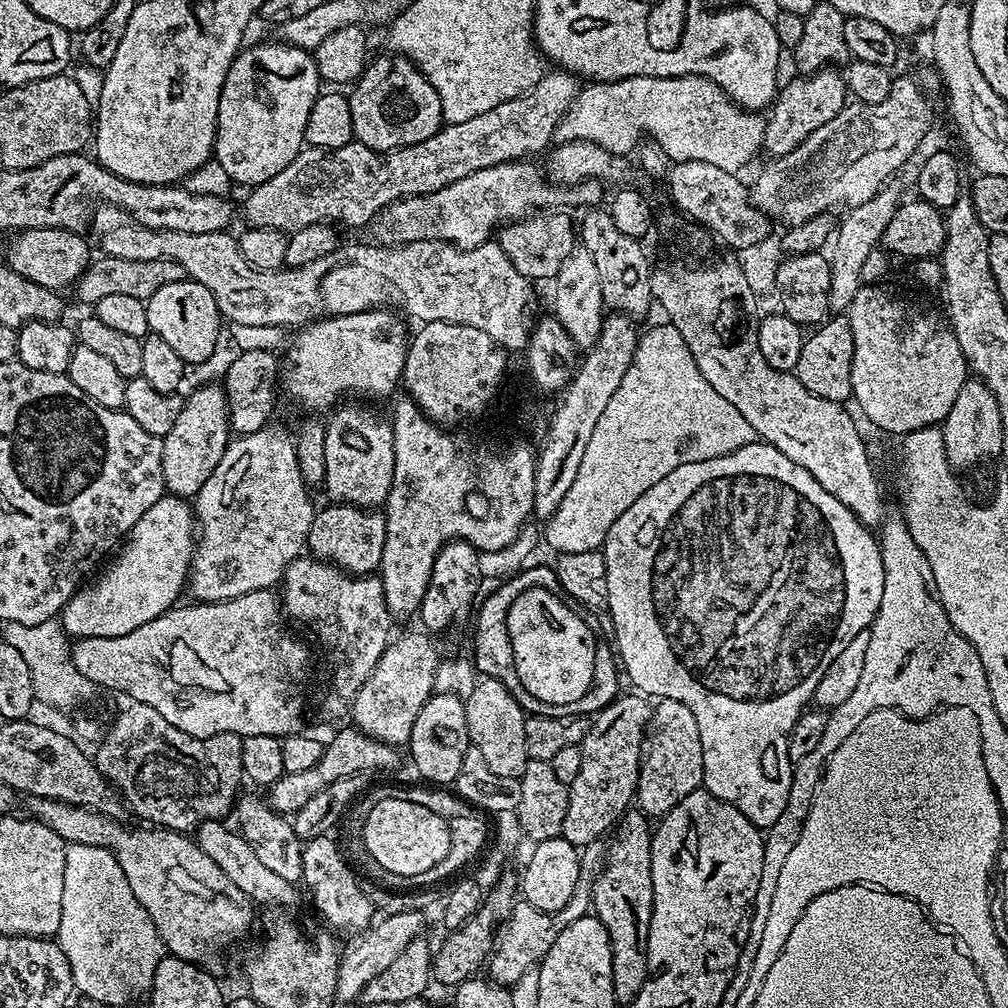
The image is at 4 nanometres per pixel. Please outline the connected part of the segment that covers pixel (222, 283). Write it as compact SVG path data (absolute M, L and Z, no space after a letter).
M129 219L108 227L112 228L104 232L103 255L130 258L138 262L178 262L187 279L197 280L202 286L206 286L206 290L210 290L210 294L214 294L214 302L218 302L221 317L227 323L229 320L230 323L241 324L244 328L288 328L291 324L303 326L326 316L345 316L371 308L391 306L405 317L413 316L416 322L450 322L458 326L478 326L478 330L486 330L486 334L490 334L496 344L512 353L519 348L520 351L527 349L534 317L537 315L536 308L532 305L536 300L536 292L532 289L535 288L533 281L514 270L514 264L510 262L510 258L506 258L502 246L495 239L488 240L482 246L474 246L474 250L455 248L452 244L439 240L419 240L399 246L381 246L376 242L344 242L332 253L317 258L308 265L297 268L285 266L274 272L264 272L246 262L239 239L235 235L231 236L231 231L228 230L214 234L186 234L182 230L147 228Z

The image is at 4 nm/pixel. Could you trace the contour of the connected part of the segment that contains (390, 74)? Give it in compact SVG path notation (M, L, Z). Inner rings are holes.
M387 54L371 61L368 67L351 85L348 101L350 102L350 122L354 122L352 131L355 143L364 144L375 152L389 152L395 148L414 146L418 142L426 142L444 124L442 102L438 98L438 90L430 86L430 82L417 70L416 65L407 56Z

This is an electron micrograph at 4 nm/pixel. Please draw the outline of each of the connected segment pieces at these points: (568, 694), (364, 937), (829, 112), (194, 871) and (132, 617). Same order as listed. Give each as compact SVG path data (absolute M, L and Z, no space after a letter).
M551 588L522 590L510 606L506 626L512 664L522 686L541 705L580 702L591 684L598 636L579 614L571 603L565 602Z
M413 910L381 915L381 920L379 917L375 923L365 928L363 932L353 939L356 941L349 946L347 951L343 951L340 958L338 986L336 987L337 1001L359 1001L364 987L372 982L374 978L378 978L378 974L382 974L382 970L388 969L390 962L394 962L394 958L398 958L398 954L402 954L402 950L406 950L406 946L410 946L410 942L423 933L420 932L424 928L422 913L423 911Z
M829 66L811 74L800 74L795 77L797 80L790 81L788 85L785 83L779 89L770 108L772 117L767 117L764 126L763 151L769 152L769 157L790 154L790 150L794 150L802 141L810 138L810 134L814 134L818 126L826 126L830 118L834 118L846 107L846 80L836 71L835 67Z
M40 796L31 797L28 804L31 810L29 813L52 828L65 843L98 846L113 852L116 861L122 866L122 874L126 874L126 882L130 882L130 890L134 890L134 898L138 898L146 914L150 914L165 949L171 955L189 960L191 964L199 964L207 972L216 974L224 964L223 958L220 957L224 947L242 939L251 930L254 904L242 890L238 890L237 886L230 882L221 867L209 855L203 853L191 835L158 826L134 830L123 821L114 820L96 809L62 803L61 800L43 799Z
M166 494L154 502L134 522L126 543L119 549L120 557L108 572L102 573L96 584L81 586L72 595L62 613L64 631L72 638L118 638L168 611L188 583L197 528L193 505L185 497Z

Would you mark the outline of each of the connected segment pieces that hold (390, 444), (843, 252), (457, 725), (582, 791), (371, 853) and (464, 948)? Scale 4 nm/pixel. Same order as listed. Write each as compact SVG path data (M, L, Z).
M348 404L345 408L337 407L331 413L332 421L326 424L326 474L323 491L328 491L328 500L334 504L349 504L355 508L379 509L388 501L390 486L394 482L394 438L392 425L387 419L375 416L356 404Z
M885 186L866 202L853 205L844 218L839 221L834 236L832 252L829 255L831 266L829 309L834 312L847 311L850 302L861 288L864 282L863 268L866 260L870 258L873 250L882 241L883 232L888 227L895 212L899 210L902 196L893 186Z
M454 693L431 695L418 712L407 747L412 748L412 760L429 785L455 785L462 758L466 758L466 750L470 747L464 700Z
M621 695L607 703L589 723L586 738L580 744L581 769L568 787L567 814L561 836L577 850L605 834L629 809L635 797L640 754L647 727L651 723L651 703L641 695Z
M381 798L368 812L364 820L364 848L368 856L380 868L385 868L392 876L408 876L415 878L418 874L426 874L430 866L438 866L442 858L450 850L449 821L438 814L426 810L426 806L418 806L418 802L399 800L398 798Z
M508 872L503 873L492 890L496 894L495 898L487 897L466 923L445 935L446 938L440 948L438 946L433 953L432 977L435 983L438 982L444 986L449 986L449 988L455 988L461 982L475 977L479 973L477 972L479 968L481 971L492 950L493 938L499 927L502 913L505 913L513 903L517 884L514 874L512 876Z

